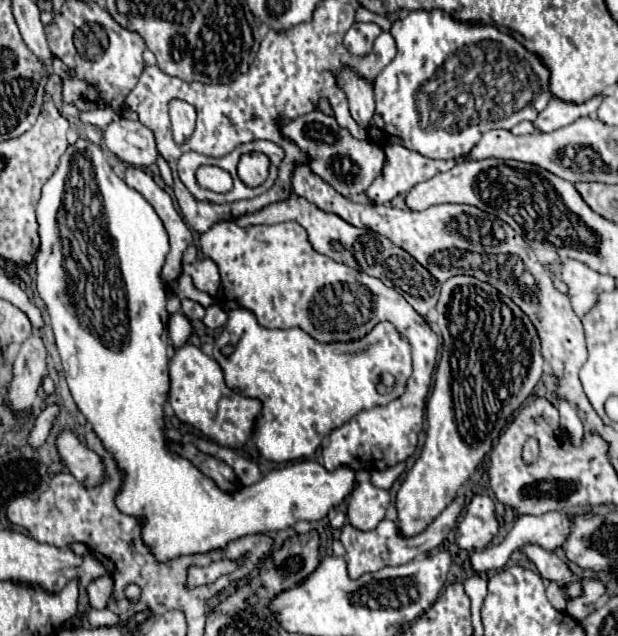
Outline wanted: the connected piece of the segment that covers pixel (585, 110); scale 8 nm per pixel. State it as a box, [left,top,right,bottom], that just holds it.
[533,97,601,133]

